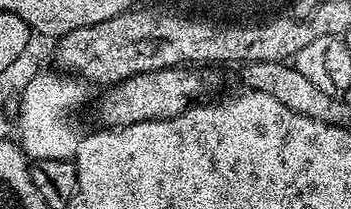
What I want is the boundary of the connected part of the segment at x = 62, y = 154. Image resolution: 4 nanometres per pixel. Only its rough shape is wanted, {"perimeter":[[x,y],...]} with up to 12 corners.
{"perimeter":[[43,71],[24,85],[17,142],[31,161],[74,160],[71,114],[88,84]]}

